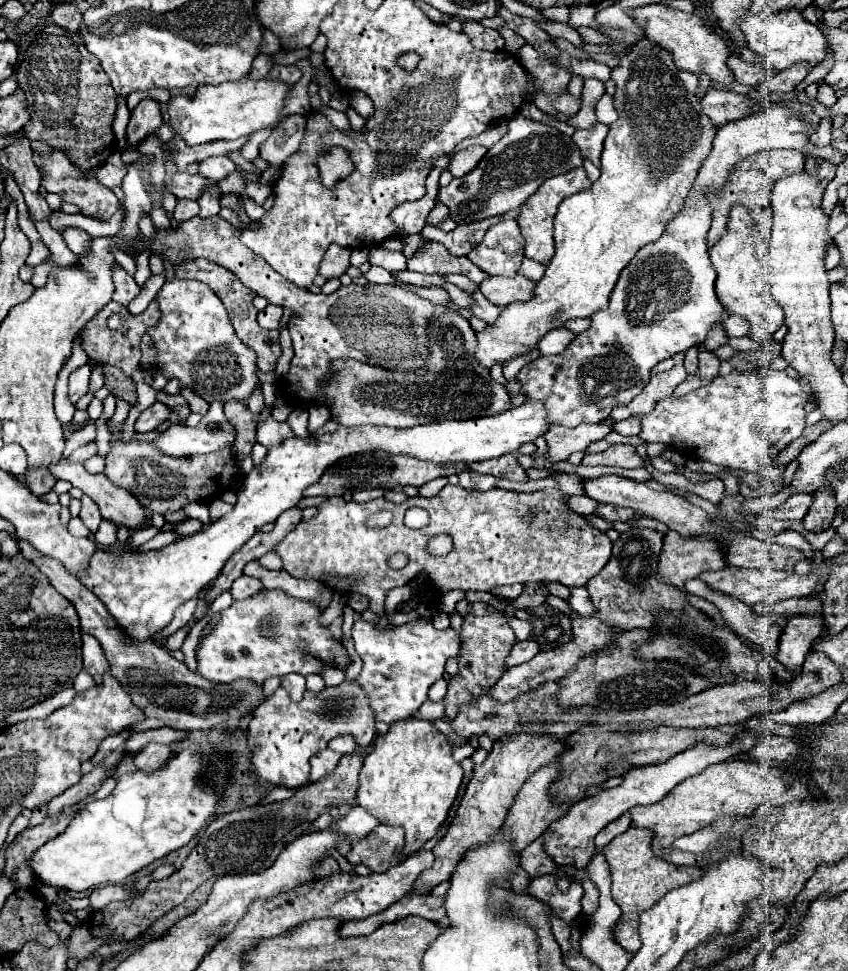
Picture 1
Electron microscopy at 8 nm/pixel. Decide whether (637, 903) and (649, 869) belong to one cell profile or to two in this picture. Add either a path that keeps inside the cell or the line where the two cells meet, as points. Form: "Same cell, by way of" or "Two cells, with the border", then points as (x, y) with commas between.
Same cell, by way of (645, 886)

